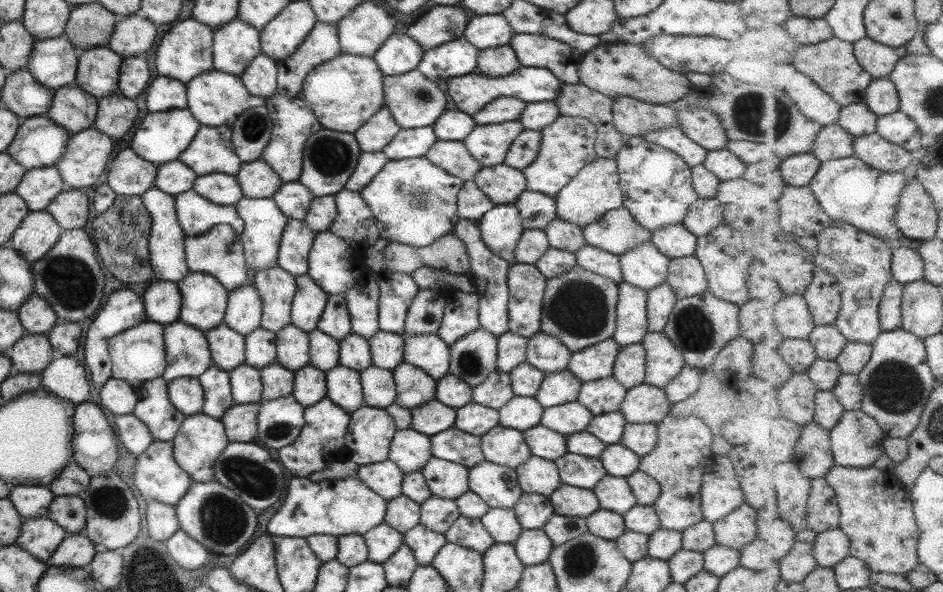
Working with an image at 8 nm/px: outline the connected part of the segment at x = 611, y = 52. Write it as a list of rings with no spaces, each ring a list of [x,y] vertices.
[[[599,42],[589,53],[583,56],[578,66],[578,80],[587,88],[603,93],[609,98],[627,96],[659,105],[671,105],[679,98],[683,98],[692,85],[685,75],[671,72],[653,60],[640,45],[625,42]]]

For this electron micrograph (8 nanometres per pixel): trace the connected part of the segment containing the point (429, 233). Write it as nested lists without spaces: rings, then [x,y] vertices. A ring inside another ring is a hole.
[[[388,160],[383,169],[358,194],[369,207],[379,237],[391,242],[423,247],[451,232],[456,218],[457,192],[463,182],[429,160]]]

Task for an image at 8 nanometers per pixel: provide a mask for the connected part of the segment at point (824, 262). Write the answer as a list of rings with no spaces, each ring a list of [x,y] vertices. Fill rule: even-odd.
[[[832,220],[831,226],[817,235],[816,239],[816,264],[838,278],[842,294],[842,312],[834,325],[848,341],[872,345],[884,331],[880,322],[880,303],[888,285],[895,283],[892,273],[894,249],[887,240],[841,220]]]

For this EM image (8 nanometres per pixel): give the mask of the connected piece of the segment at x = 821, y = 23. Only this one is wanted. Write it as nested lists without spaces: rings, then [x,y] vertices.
[[[792,14],[783,26],[799,45],[819,44],[834,37],[826,18],[809,18]]]

